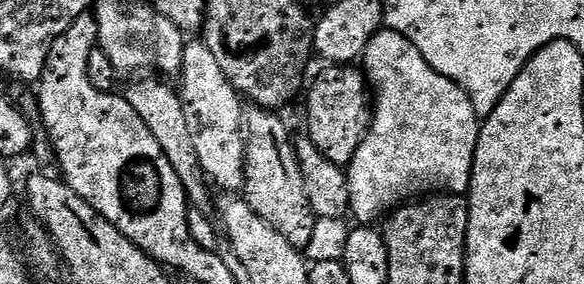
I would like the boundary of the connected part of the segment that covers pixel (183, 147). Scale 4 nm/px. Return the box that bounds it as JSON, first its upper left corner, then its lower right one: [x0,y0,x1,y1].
[125,75,213,214]

